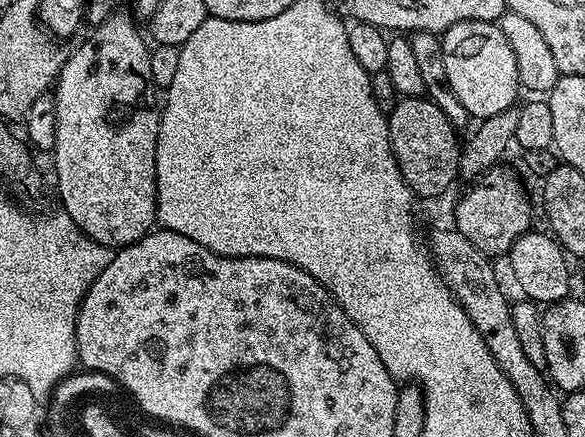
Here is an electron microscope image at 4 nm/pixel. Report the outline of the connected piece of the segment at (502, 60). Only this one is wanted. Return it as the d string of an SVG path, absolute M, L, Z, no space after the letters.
M462 21L442 35L446 65L446 77L454 94L466 105L469 116L477 120L494 117L502 109L517 102L516 94L521 94L518 77L518 61L514 61L514 49L496 23L486 21Z

